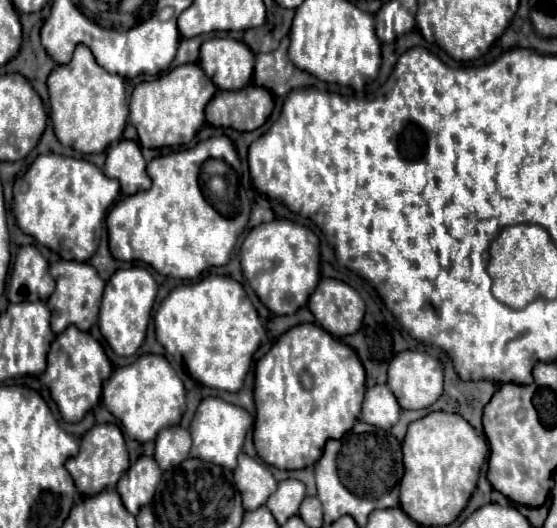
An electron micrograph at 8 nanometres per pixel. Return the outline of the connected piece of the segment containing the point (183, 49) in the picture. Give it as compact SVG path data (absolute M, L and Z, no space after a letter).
M208 34L204 36L194 36L192 40L180 40L180 48L178 48L178 54L172 62L172 68L180 66L180 64L188 64L188 62L198 62L198 52L200 52L200 44L208 38Z

